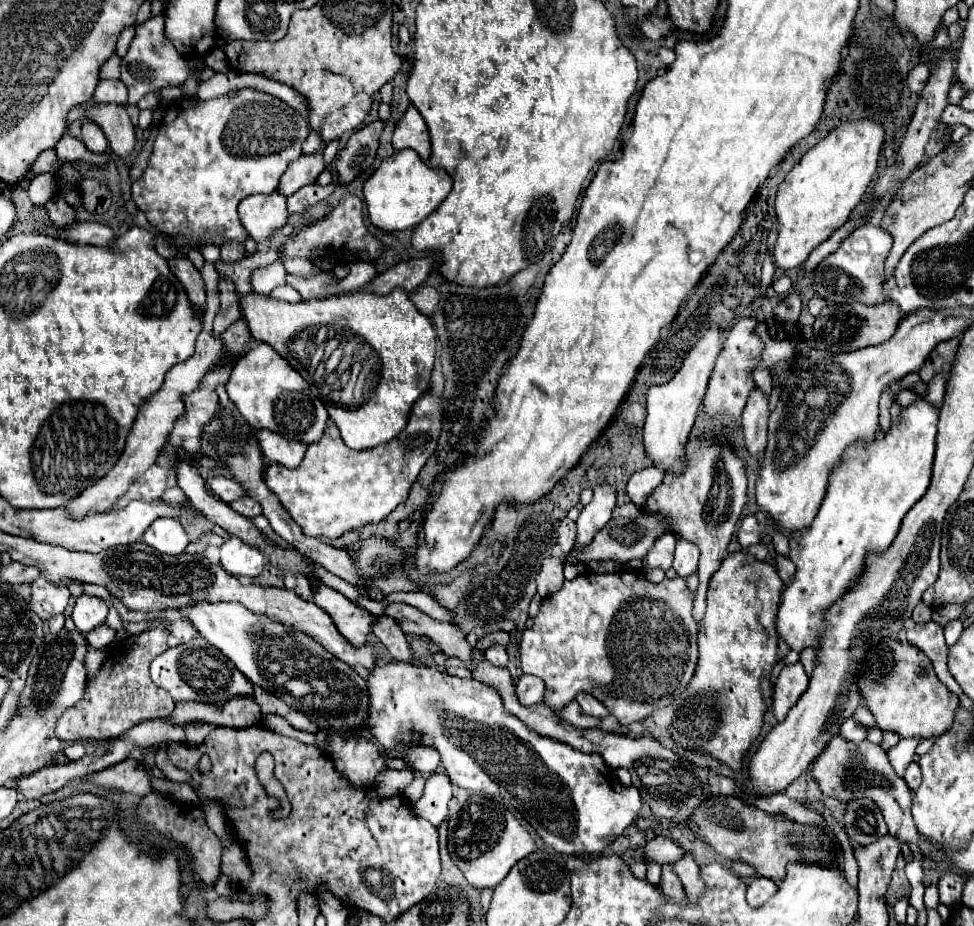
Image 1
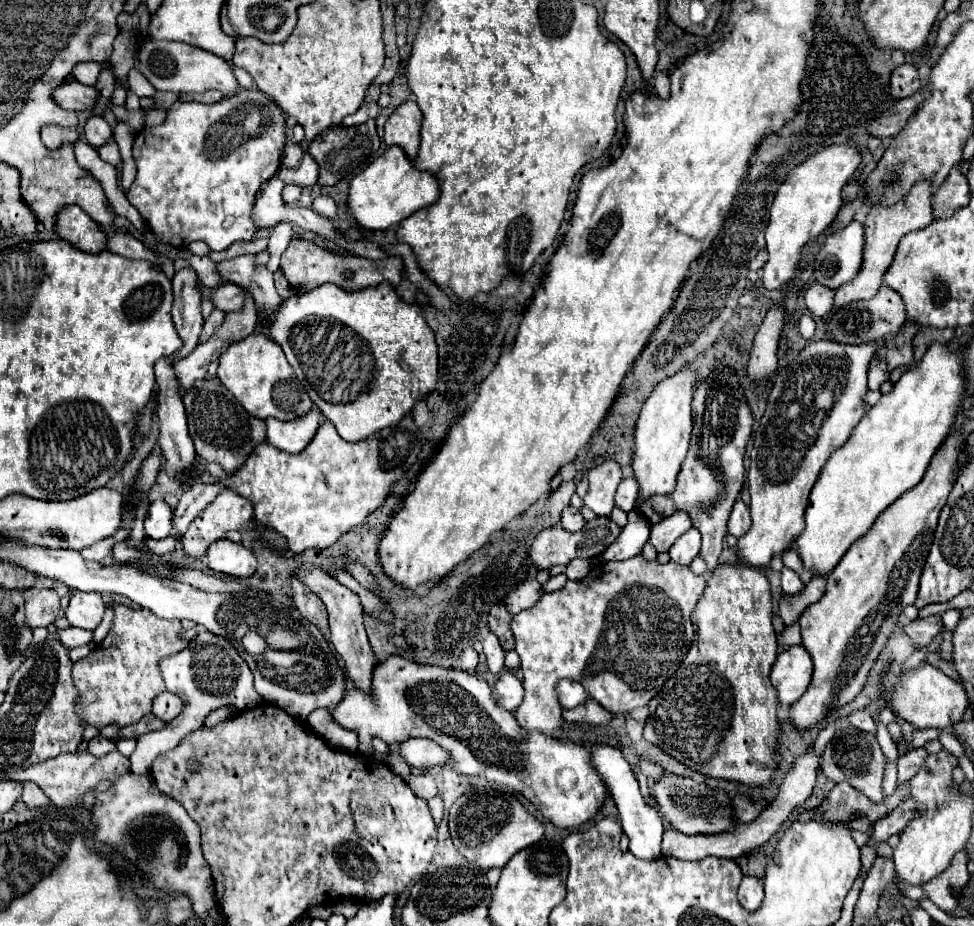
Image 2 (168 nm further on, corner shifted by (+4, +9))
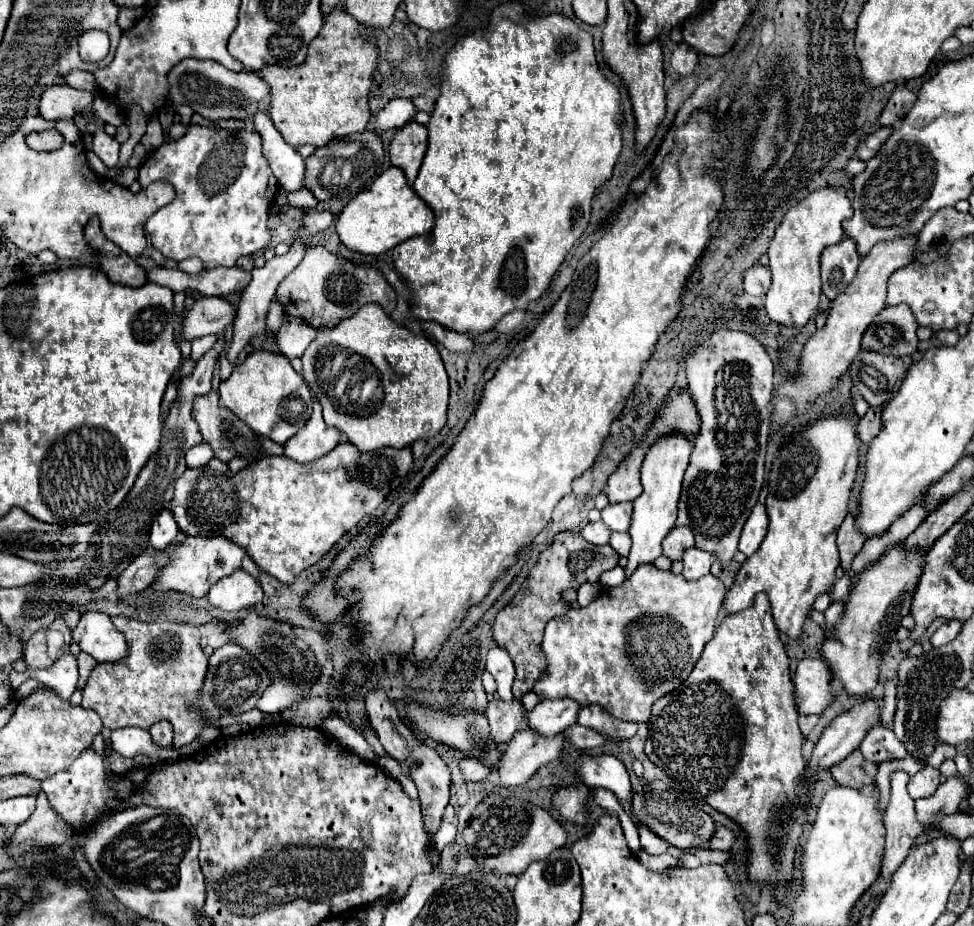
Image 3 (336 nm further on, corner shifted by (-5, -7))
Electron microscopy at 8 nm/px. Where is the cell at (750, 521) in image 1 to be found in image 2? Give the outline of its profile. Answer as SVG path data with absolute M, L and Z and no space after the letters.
M738 498L734 504L734 510L728 520L728 532L734 534L736 538L744 536L750 530L750 508Z

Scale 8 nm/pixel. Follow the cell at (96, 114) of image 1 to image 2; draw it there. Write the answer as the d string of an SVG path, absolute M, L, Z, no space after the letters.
M76 80L60 84L56 92L52 92L56 98L56 104L60 104L64 110L92 110L96 102L96 90L92 86L84 86Z

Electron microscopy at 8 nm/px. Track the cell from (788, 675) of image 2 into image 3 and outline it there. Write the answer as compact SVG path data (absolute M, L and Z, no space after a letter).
M801 660L797 664L793 686L793 698L799 714L821 714L833 700L831 674L823 660Z

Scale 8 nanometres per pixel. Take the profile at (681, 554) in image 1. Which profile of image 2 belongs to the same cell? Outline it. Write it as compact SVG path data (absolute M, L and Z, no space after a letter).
M690 528L684 532L670 548L670 558L676 564L690 564L700 552L700 532L696 528Z

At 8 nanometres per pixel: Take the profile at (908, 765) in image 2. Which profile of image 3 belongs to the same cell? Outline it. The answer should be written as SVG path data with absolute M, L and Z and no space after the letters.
M933 766L921 768L915 776L911 776L911 780L909 780L909 784L907 784L909 796L911 796L913 800L933 796L933 792L935 792L937 786L939 786L939 776L941 776L939 770L933 768Z

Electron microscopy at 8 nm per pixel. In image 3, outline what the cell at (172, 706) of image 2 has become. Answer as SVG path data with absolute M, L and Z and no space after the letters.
M159 720L157 724L153 724L153 728L149 732L153 736L153 742L157 742L159 746L171 746L173 726L167 720Z

